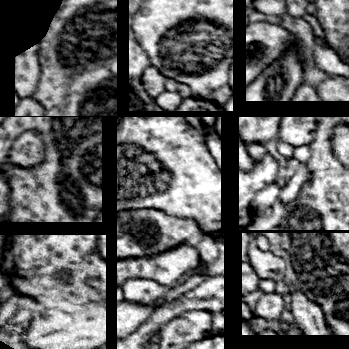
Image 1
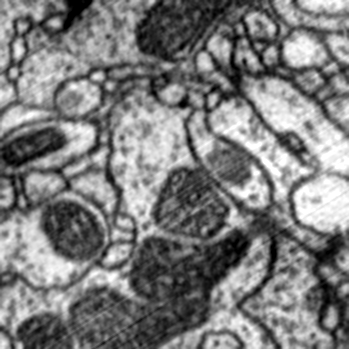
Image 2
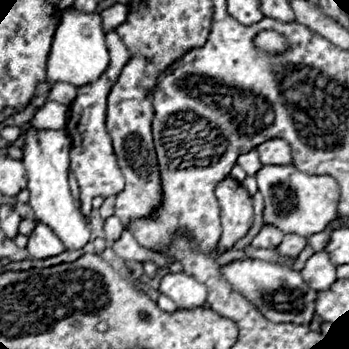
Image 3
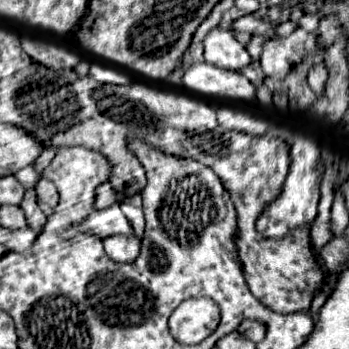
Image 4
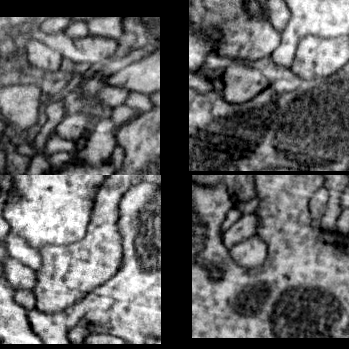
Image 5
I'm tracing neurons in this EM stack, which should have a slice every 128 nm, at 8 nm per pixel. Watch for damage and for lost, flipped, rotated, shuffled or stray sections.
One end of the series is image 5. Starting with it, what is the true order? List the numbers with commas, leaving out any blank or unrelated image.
5, 4, 3, 2, 1

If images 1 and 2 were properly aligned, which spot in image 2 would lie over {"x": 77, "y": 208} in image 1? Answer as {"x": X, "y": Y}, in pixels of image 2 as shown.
{"x": 256, "y": 221}

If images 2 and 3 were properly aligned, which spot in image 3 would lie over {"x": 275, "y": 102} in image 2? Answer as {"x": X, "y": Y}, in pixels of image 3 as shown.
{"x": 51, "y": 161}

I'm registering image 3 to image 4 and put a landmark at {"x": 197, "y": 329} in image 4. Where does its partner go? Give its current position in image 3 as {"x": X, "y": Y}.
{"x": 273, "y": 38}

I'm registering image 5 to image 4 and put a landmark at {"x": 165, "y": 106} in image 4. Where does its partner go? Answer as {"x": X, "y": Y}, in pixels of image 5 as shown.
{"x": 203, "y": 125}

